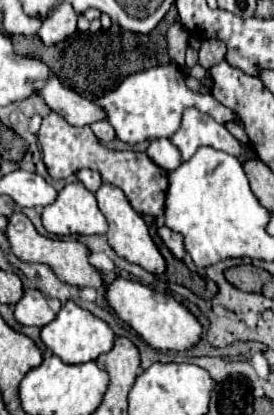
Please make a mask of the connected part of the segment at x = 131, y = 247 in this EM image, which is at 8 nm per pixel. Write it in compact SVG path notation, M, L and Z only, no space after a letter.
M102 184L102 186L94 192L94 196L96 196L96 200L98 200L100 212L102 212L104 218L108 220L108 226L110 226L110 228L108 228L106 236L108 236L108 244L112 246L112 250L114 250L120 258L124 258L124 260L128 260L128 262L132 262L132 264L142 266L142 268L144 268L146 272L150 272L150 274L162 274L164 268L166 268L166 262L164 262L162 254L158 252L156 244L152 242L146 222L144 222L142 216L130 206L130 202L126 200L124 192L122 192L118 186L114 186L114 184Z

